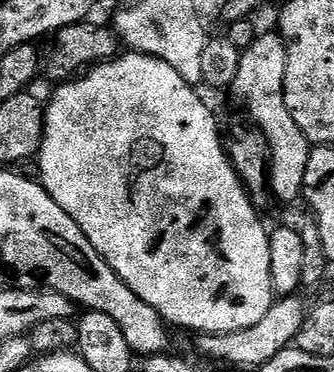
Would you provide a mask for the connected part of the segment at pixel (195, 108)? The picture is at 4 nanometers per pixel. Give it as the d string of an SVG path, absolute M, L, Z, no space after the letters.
M131 50L102 64L92 65L75 80L63 81L44 109L44 140L38 153L38 180L50 194L50 198L54 198L54 202L58 202L58 206L62 206L62 210L66 210L66 214L70 214L70 218L78 222L82 234L86 234L94 250L102 254L102 258L116 271L118 278L122 278L122 282L126 282L126 286L130 286L130 290L138 294L142 302L154 306L161 320L169 325L177 324L180 328L189 328L192 334L242 330L246 326L257 324L274 302L270 282L269 229L264 228L255 206L252 205L253 197L232 167L228 149L222 136L220 140L220 128L216 125L211 110L204 105L203 98L196 91L193 85L185 82L182 74L178 74L178 70L174 70L174 66L170 66L170 62L162 62L153 56Z

